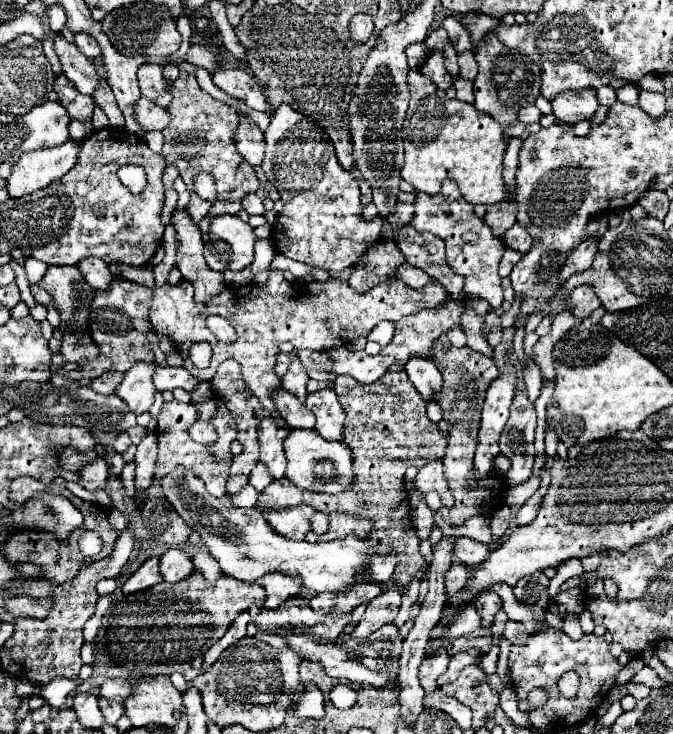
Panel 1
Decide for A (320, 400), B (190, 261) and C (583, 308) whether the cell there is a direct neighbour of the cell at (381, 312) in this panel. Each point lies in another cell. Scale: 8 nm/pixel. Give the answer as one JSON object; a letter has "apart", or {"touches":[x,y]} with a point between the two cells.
{"A":"apart","B":{"touches":[216,296]},"C":"apart"}

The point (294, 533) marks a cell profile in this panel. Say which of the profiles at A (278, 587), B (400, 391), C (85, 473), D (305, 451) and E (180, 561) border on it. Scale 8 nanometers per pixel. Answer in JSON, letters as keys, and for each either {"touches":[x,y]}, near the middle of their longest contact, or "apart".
{"A":"apart","B":{"touches":[294,506]},"C":"apart","D":"apart","E":"apart"}

